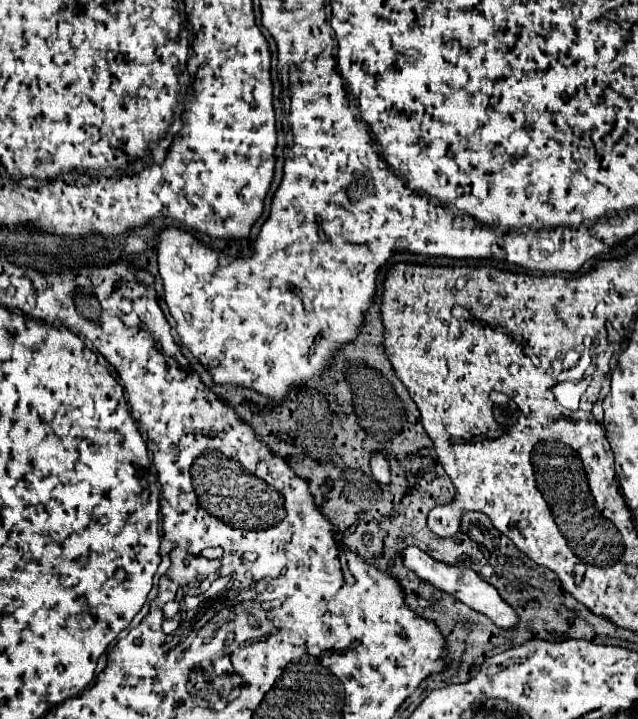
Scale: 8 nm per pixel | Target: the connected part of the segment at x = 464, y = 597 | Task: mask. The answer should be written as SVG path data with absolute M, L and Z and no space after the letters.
M409 546L403 550L403 566L409 568L411 572L415 572L421 580L433 584L435 588L455 596L457 600L461 600L463 604L471 606L473 610L489 616L499 628L513 628L517 624L517 614L515 610L499 596L497 588L493 588L489 582L485 582L477 572L473 572L471 568L461 568L461 566L451 566L451 564L445 564L445 562L437 562L433 560L429 554L425 554L423 550L419 550L417 546Z

